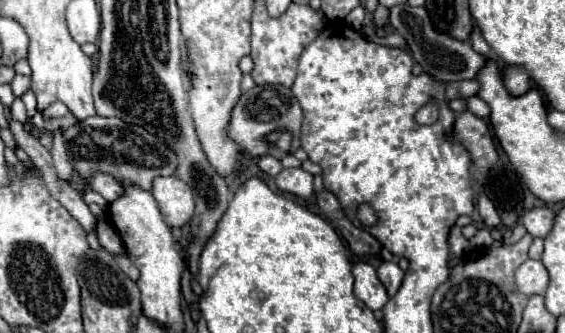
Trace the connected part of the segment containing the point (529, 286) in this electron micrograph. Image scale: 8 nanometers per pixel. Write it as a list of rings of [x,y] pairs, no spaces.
[[[526,260],[516,270],[516,286],[526,296],[544,294],[548,288],[548,270],[538,260]]]

